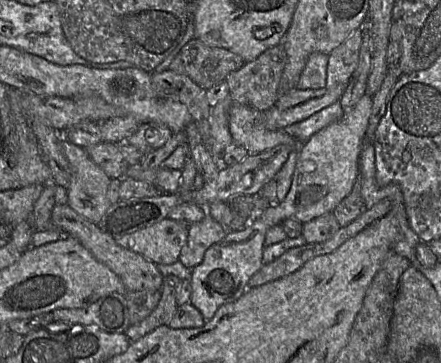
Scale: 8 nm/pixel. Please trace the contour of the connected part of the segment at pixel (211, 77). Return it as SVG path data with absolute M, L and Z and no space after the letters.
M194 37L175 56L168 70L187 76L199 87L207 90L225 81L231 72L240 69L244 64L239 55L224 48L207 46Z

